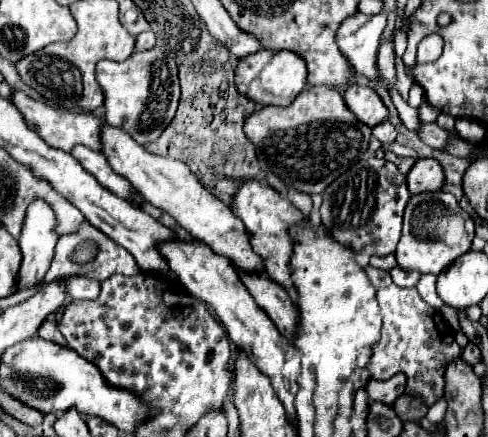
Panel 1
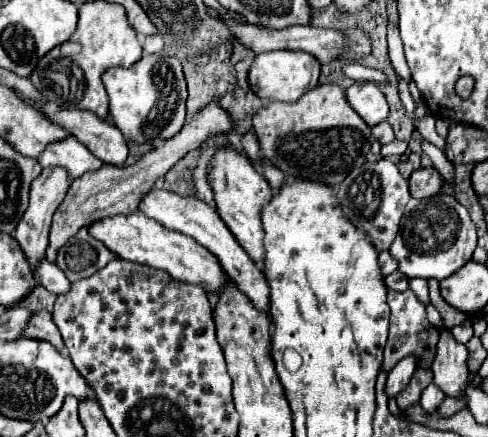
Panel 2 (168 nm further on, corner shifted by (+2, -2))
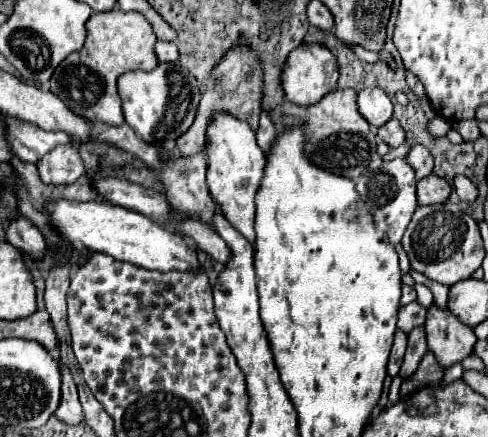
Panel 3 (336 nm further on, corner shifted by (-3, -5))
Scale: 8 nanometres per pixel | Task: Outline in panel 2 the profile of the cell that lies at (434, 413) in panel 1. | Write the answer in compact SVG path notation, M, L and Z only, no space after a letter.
M429 384L429 386L423 390L419 404L423 406L425 412L435 412L435 410L439 408L439 404L443 402L443 398L445 398L443 390L441 390L437 384Z

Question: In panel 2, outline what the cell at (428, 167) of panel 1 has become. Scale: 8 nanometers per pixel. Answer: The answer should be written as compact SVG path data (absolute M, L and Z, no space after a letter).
M419 168L409 178L409 188L413 198L431 198L439 194L443 186L443 178L435 168Z

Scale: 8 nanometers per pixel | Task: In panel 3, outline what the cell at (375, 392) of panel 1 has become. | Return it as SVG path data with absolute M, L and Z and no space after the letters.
M412 329L412 333L408 335L408 349L406 349L406 355L404 355L404 363L400 367L402 379L408 379L410 375L414 375L414 371L418 369L426 351L428 351L426 331L424 329Z

